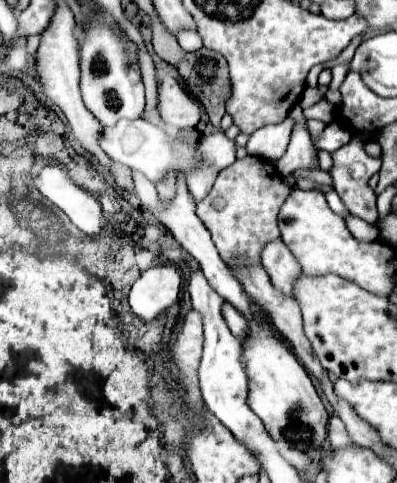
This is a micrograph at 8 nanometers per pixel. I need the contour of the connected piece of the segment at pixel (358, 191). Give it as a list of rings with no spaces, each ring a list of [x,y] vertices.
[[[353,137],[347,145],[343,145],[341,149],[337,149],[333,153],[333,167],[331,167],[331,177],[333,177],[333,189],[339,193],[339,197],[343,199],[343,203],[347,205],[349,213],[371,223],[377,225],[377,207],[375,207],[375,193],[373,189],[367,185],[367,181],[371,179],[371,175],[375,175],[381,167],[381,159],[369,157],[363,149],[363,141]]]

